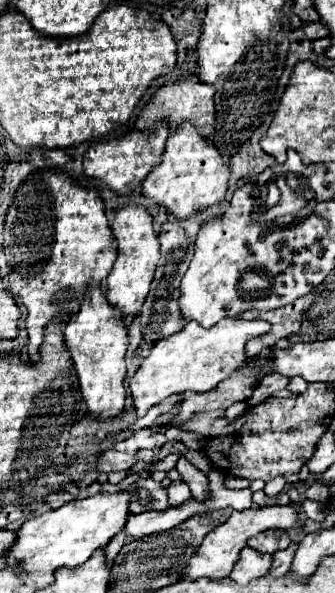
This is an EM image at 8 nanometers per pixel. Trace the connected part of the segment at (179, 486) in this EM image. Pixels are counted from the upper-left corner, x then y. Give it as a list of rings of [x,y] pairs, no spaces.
[[[172,481],[166,491],[168,491],[168,503],[170,505],[184,503],[184,501],[188,501],[192,497],[192,493],[190,493],[190,489],[188,489],[188,485],[184,481]]]

